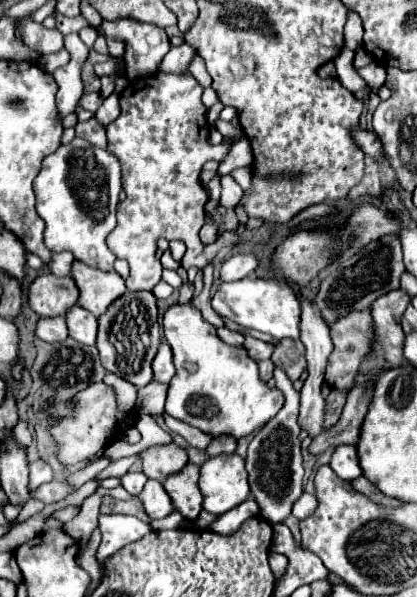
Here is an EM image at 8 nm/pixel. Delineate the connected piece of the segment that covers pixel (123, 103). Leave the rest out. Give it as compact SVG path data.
M197 54L189 67L189 72L186 73L156 73L153 75L148 75L140 78L139 80L132 81L130 85L124 87L122 93L120 93L120 107L122 107L122 113L120 113L120 117L116 119L116 121L112 121L108 127L106 127L106 131L108 131L108 151L112 151L118 159L120 159L120 163L122 163L122 187L124 187L124 191L126 191L126 199L124 201L120 201L120 205L118 205L118 225L116 225L116 229L108 235L108 247L112 249L112 253L118 257L118 259L126 259L128 263L130 263L130 277L126 279L126 287L130 289L130 291L152 291L154 286L161 280L163 267L158 258L155 258L156 253L156 241L160 239L160 237L164 237L164 239L168 239L168 241L172 241L172 239L180 239L180 241L184 241L186 243L186 255L184 255L184 259L182 259L182 267L184 269L190 269L190 267L196 267L196 269L204 269L206 265L210 265L212 261L214 261L214 257L220 253L220 250L232 243L234 245L240 245L240 243L250 243L250 245L268 245L270 243L270 239L272 239L272 229L270 227L260 227L254 230L246 230L242 235L240 233L232 233L226 232L223 233L221 239L217 240L217 246L206 246L202 241L200 241L200 237L198 237L198 231L200 231L200 227L202 227L202 219L204 219L204 205L206 205L206 201L208 201L208 193L206 193L206 189L202 187L202 183L200 183L200 171L202 171L202 165L208 161L208 159L224 159L226 157L226 153L230 151L230 145L222 145L222 147L212 147L210 143L208 143L208 121L206 121L206 139L204 139L204 105L202 105L202 101L200 101L200 95L202 95L202 91L204 91L205 87L209 87L212 85L212 79L208 74L204 60Z

